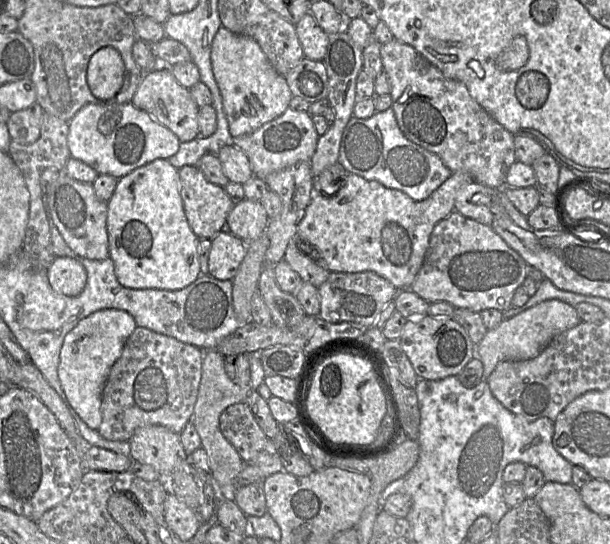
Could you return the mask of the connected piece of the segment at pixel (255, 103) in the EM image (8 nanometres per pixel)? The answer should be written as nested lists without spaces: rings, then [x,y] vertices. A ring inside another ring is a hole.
[[[222,25],[212,41],[211,63],[233,138],[253,133],[290,107],[293,95],[285,77],[273,68],[259,44],[251,37],[232,33]]]

